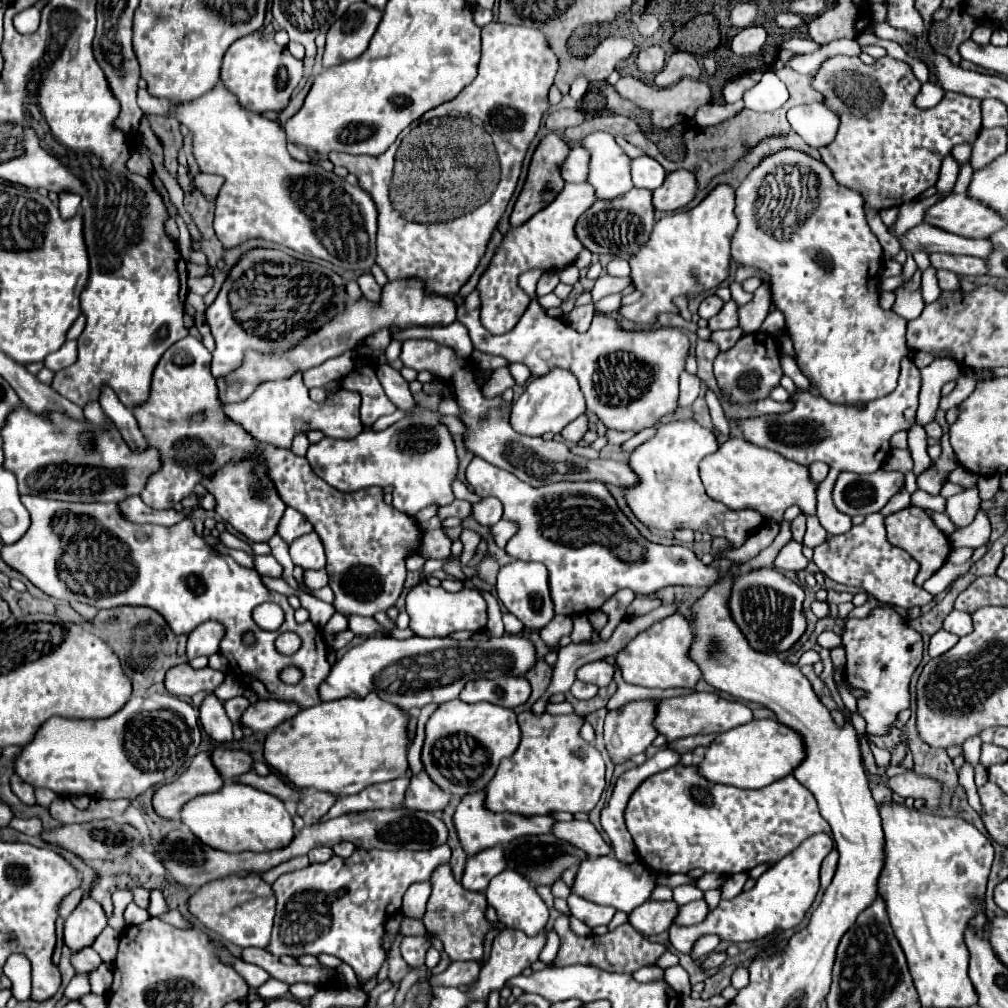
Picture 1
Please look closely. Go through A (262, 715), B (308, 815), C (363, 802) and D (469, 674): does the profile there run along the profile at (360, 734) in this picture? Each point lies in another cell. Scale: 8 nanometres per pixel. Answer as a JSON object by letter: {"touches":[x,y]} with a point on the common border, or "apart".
{"A":{"touches":[285,721]},"B":{"touches":[321,790]},"C":{"touches":[372,785]},"D":{"touches":[368,695]}}

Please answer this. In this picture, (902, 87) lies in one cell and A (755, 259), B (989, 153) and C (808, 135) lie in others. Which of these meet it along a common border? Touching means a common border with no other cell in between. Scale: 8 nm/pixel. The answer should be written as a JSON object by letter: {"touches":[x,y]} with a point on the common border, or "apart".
{"A":{"touches":[843,184]},"B":{"touches":[977,136]},"C":{"touches":[838,125]}}

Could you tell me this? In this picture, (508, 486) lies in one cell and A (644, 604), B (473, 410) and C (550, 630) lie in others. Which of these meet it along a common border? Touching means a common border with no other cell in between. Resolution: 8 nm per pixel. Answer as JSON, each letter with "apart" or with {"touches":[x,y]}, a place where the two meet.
{"A":{"touches":[642,594]},"B":{"touches":[509,472]},"C":{"touches":[563,614]}}

